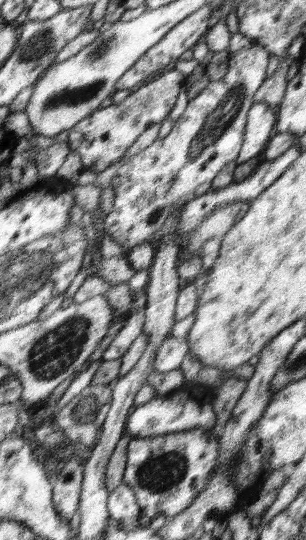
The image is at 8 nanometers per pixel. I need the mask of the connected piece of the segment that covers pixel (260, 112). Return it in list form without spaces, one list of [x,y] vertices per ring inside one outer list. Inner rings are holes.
[[[255,103],[250,108],[249,118],[246,120],[245,143],[239,152],[237,165],[262,154],[269,139],[275,134],[275,124],[278,120],[277,107],[267,103]]]

